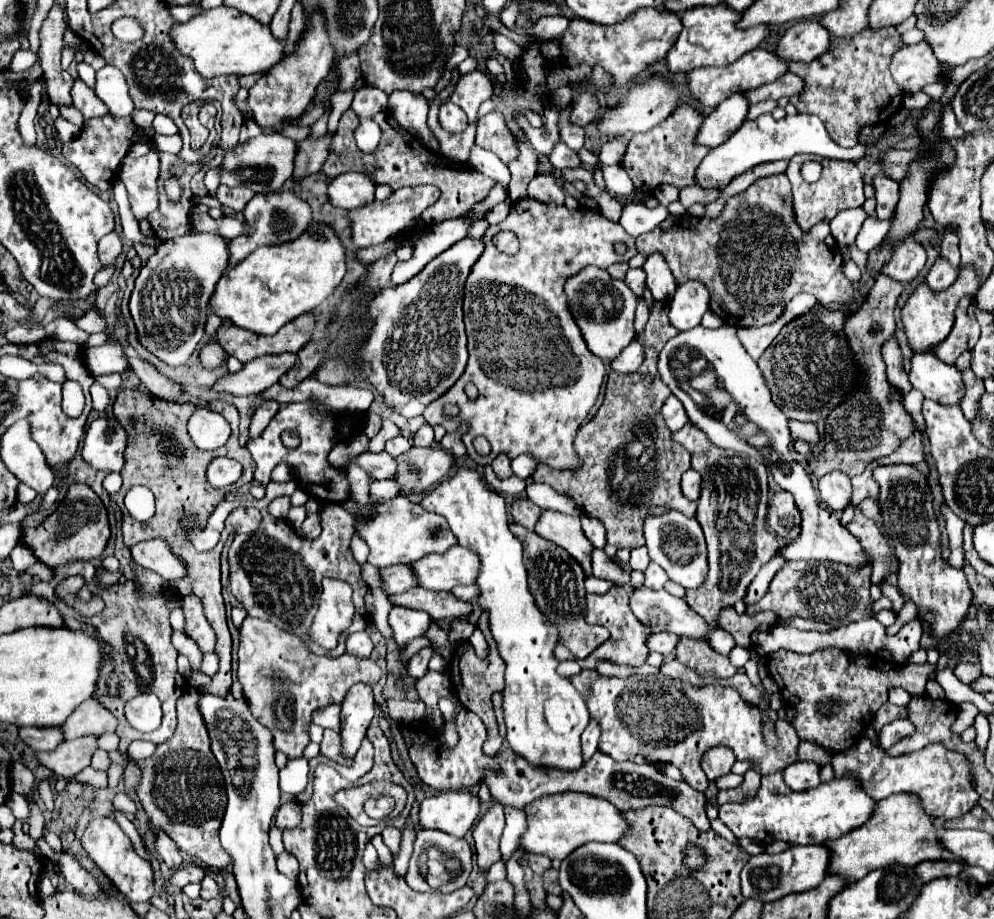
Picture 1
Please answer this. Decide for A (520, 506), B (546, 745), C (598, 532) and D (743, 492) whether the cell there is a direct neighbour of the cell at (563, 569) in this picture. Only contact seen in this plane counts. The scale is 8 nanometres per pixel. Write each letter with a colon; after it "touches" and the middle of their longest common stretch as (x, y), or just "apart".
A: touches (522, 525)
B: touches (528, 583)
C: apart
D: apart

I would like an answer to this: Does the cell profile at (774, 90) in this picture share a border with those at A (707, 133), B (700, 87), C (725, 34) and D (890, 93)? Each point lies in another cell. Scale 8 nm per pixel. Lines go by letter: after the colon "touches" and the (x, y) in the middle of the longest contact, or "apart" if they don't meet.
A: touches (745, 99)
B: touches (766, 83)
C: apart
D: touches (801, 80)

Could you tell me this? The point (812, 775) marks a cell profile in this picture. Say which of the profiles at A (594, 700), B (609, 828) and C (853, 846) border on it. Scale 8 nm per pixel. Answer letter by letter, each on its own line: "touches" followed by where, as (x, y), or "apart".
A: touches (788, 765)
B: apart
C: apart

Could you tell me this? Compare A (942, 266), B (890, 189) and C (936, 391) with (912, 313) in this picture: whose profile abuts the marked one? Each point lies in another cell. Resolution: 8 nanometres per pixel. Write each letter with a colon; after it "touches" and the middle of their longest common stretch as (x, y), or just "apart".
A: touches (943, 289)
B: apart
C: touches (922, 351)

